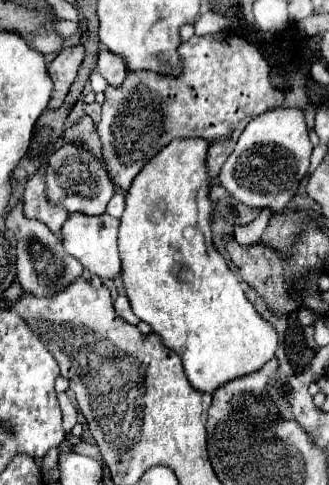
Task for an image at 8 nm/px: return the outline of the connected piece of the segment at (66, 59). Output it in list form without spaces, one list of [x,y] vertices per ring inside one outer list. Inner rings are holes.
[[[67,46],[49,64],[49,76],[55,86],[48,108],[56,109],[62,106],[65,94],[69,92],[69,86],[75,82],[81,62],[83,62],[83,46]]]

